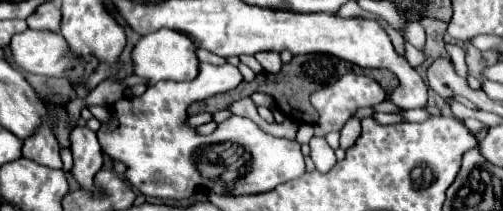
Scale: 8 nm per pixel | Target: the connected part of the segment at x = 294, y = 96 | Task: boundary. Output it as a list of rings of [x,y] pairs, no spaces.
[[[305,54],[305,56],[293,56],[293,60],[289,64],[285,64],[281,68],[279,74],[267,74],[267,72],[261,72],[255,76],[255,86],[257,86],[257,92],[265,92],[269,96],[275,98],[275,104],[279,104],[277,108],[293,122],[307,122],[307,124],[315,124],[317,122],[317,112],[313,110],[313,106],[309,104],[309,96],[315,92],[315,84],[327,84],[329,80],[337,80],[341,78],[345,72],[357,72],[357,74],[365,74],[365,76],[371,76],[375,78],[385,92],[393,92],[397,86],[399,86],[399,80],[397,76],[391,72],[391,70],[367,70],[367,68],[359,68],[355,64],[349,64],[345,60],[339,60],[335,56],[327,56],[327,54]]]

